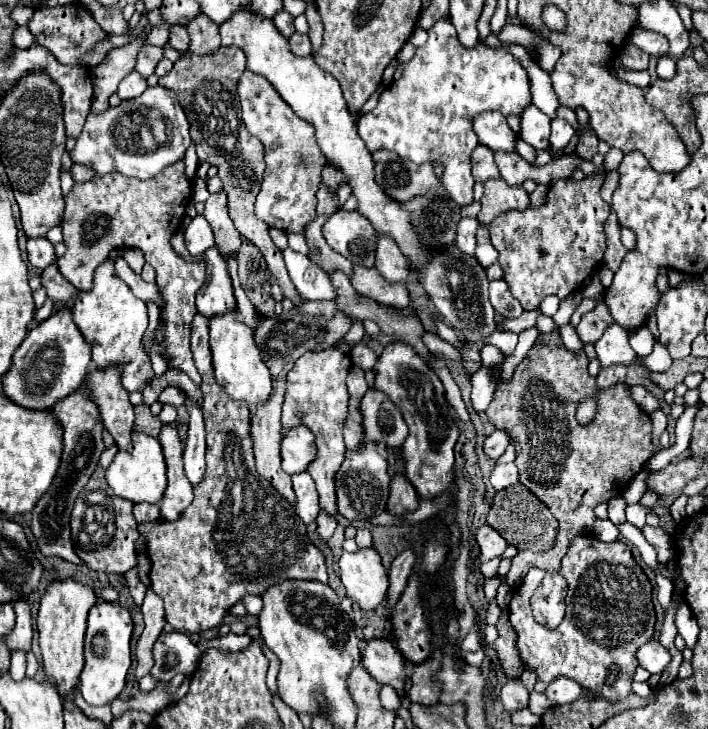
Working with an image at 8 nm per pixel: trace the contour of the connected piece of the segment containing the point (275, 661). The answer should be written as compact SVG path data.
M262 645L262 650L270 661L269 669L266 676L266 683L272 695L277 692L277 675L279 672L280 661L278 657L265 645Z

